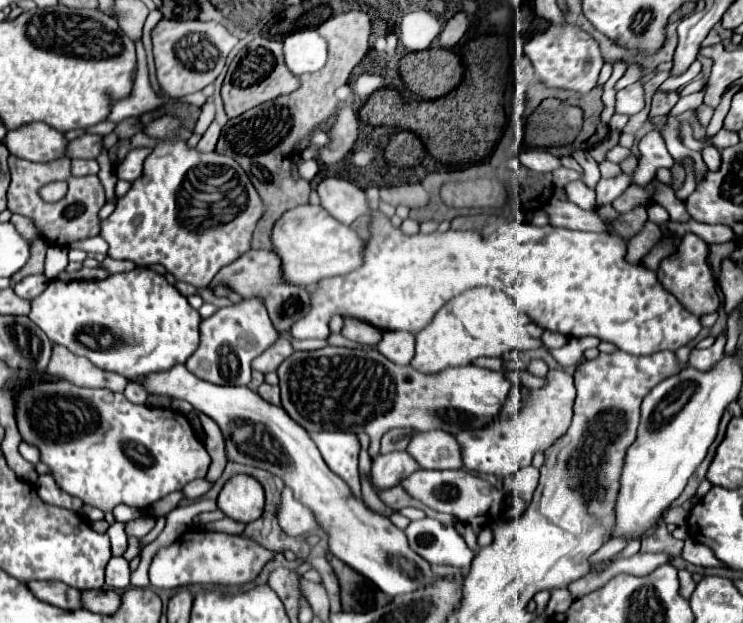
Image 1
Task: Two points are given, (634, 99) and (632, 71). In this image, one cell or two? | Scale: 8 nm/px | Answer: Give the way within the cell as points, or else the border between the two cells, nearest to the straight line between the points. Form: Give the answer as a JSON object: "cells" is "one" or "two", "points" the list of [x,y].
{"cells":"two","points":[[616,91],[619,91],[638,81]]}

